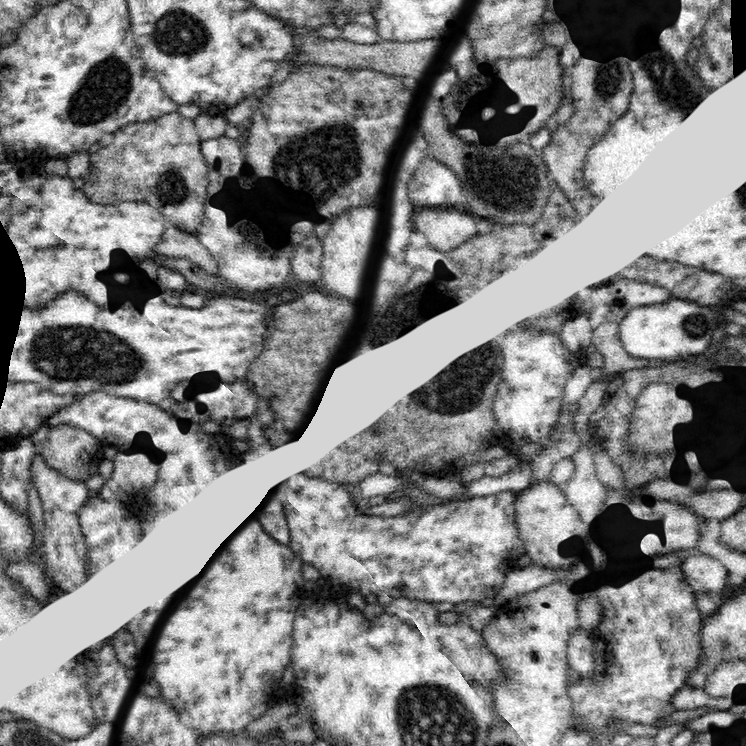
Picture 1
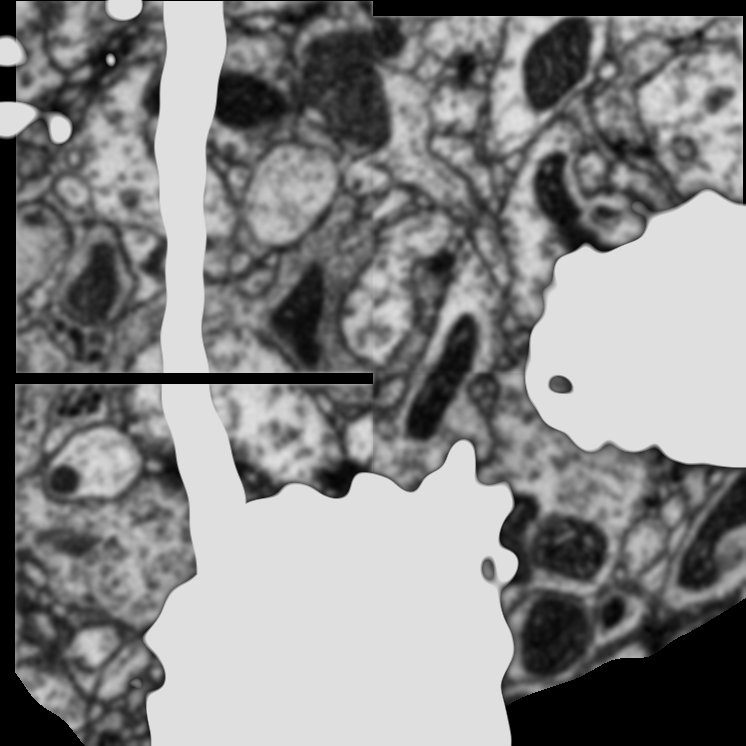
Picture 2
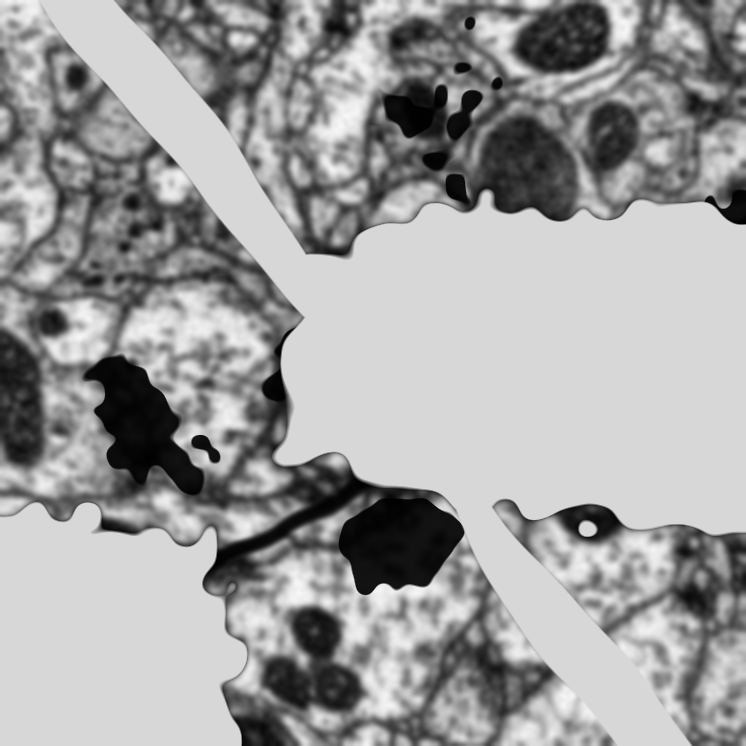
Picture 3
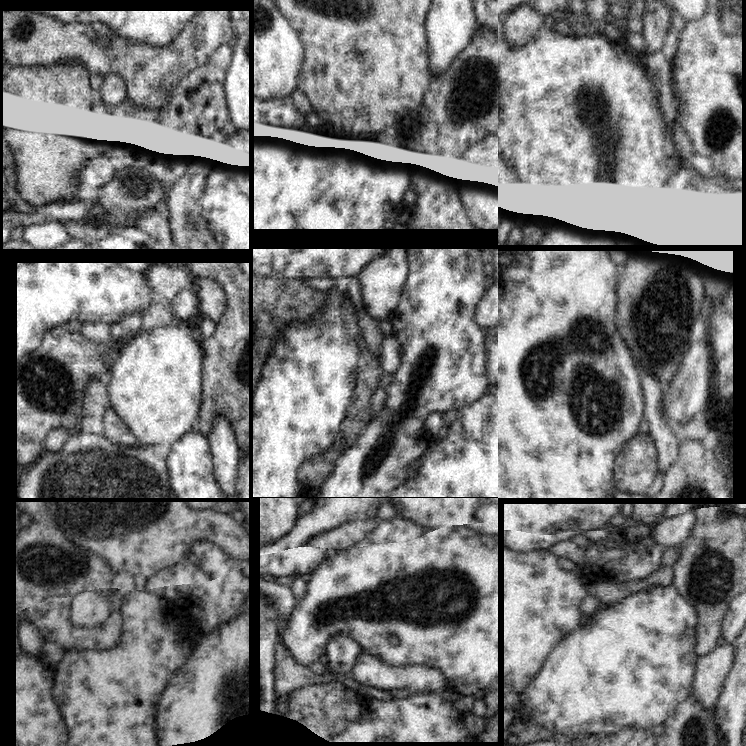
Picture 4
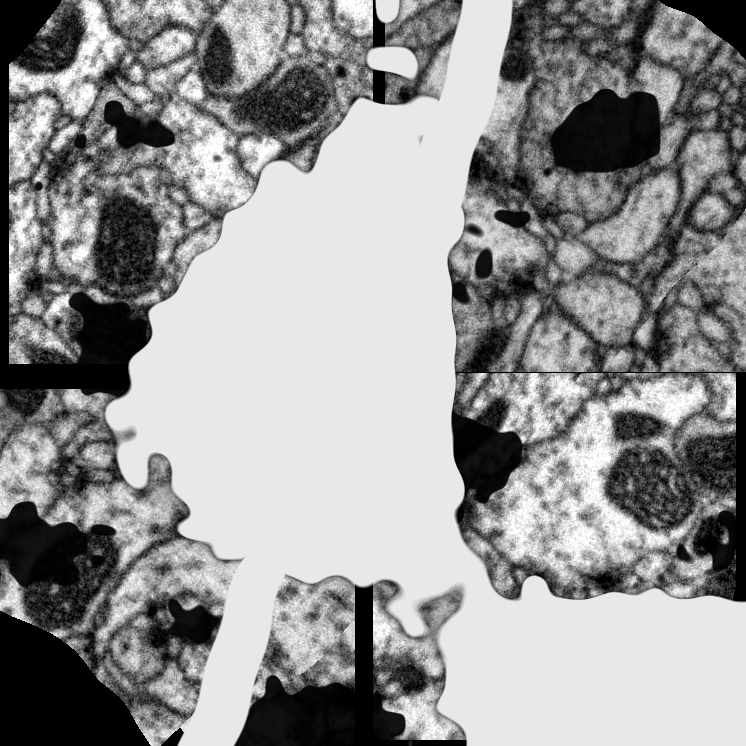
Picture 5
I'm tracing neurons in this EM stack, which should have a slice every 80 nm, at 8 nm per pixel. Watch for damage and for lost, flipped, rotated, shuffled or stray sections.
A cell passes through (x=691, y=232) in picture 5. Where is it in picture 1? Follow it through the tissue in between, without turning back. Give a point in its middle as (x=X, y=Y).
(x=653, y=637)

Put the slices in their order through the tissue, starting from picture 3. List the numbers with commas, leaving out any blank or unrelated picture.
3, 4, 2, 5, 1

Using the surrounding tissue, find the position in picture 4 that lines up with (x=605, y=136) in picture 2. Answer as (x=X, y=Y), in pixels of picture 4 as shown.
(x=330, y=689)

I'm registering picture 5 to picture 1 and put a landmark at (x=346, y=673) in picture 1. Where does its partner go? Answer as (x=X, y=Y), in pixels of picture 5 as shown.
(x=554, y=524)

